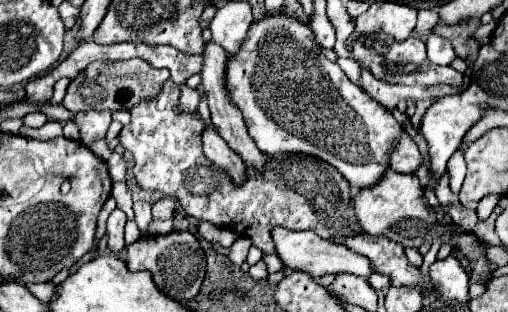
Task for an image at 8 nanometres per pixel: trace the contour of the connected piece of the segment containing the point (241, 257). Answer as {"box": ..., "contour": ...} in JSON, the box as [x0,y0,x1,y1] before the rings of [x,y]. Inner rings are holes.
{"box":[213,237,252,265],"contour":[[[238,237],[230,248],[223,248],[218,244],[213,244],[213,249],[216,252],[226,255],[236,265],[242,265],[246,261],[246,255],[248,255],[250,247],[252,247],[252,239],[248,239],[248,237]]]}

